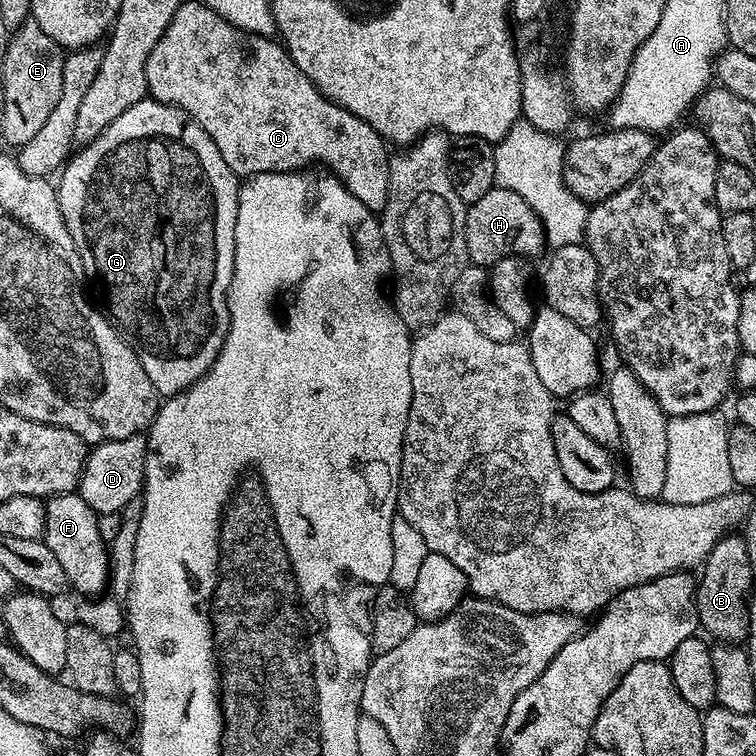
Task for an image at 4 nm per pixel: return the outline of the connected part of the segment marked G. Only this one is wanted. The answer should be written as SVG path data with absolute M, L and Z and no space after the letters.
M145 98L130 106L126 114L118 114L118 118L114 118L114 122L110 122L110 126L106 126L106 130L102 130L98 138L94 138L94 142L83 145L63 165L59 176L60 184L58 180L56 196L60 200L66 230L70 230L70 238L74 238L78 254L84 257L85 277L104 299L102 308L112 321L112 327L136 351L138 362L142 362L142 370L146 370L146 378L150 378L157 394L167 398L185 392L192 383L201 380L208 373L208 368L218 358L228 333L228 287L234 270L234 222L238 214L240 193L238 178L232 173L230 166L226 166L222 154L218 154L218 146L214 146L210 134L206 134L206 130L202 130L198 122L191 120L182 109L151 98Z

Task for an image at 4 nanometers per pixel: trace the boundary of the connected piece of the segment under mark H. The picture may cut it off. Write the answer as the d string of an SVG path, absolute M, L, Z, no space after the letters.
M502 187L491 188L478 202L467 205L464 214L464 237L471 263L491 266L504 256L533 258L546 248L544 227L540 219L514 194L514 190Z

